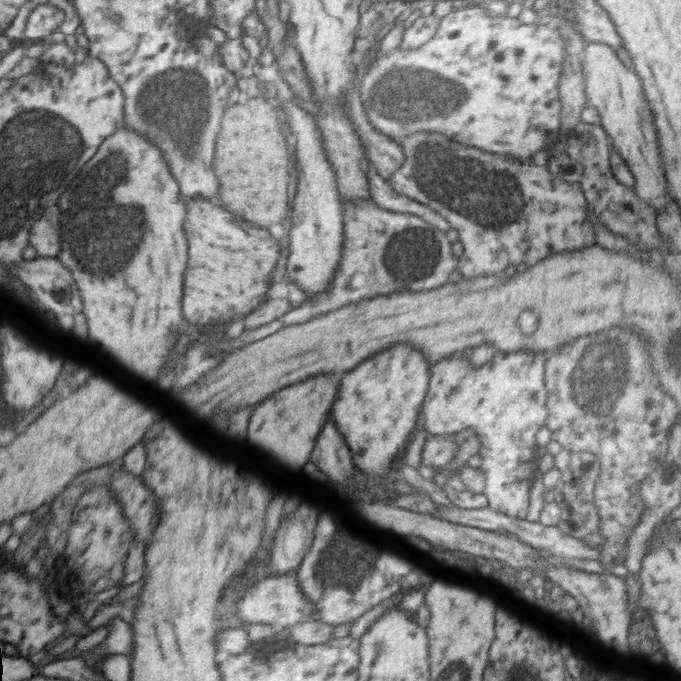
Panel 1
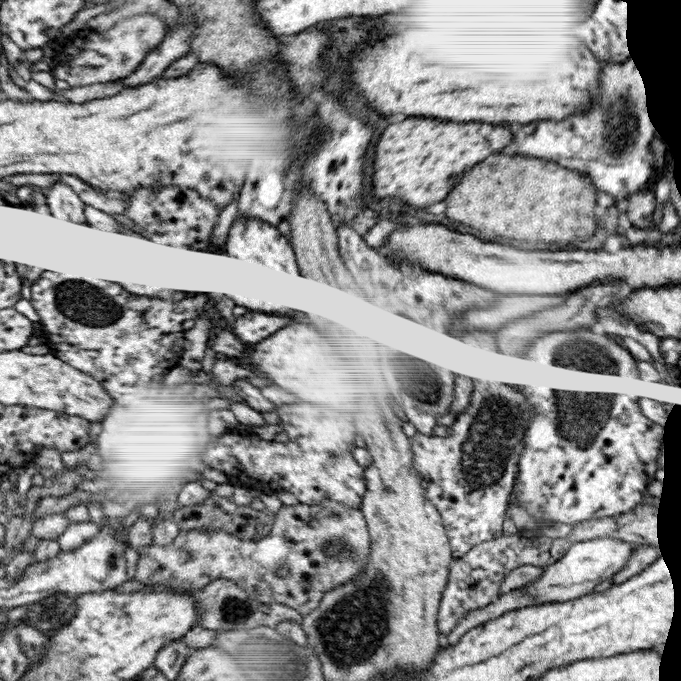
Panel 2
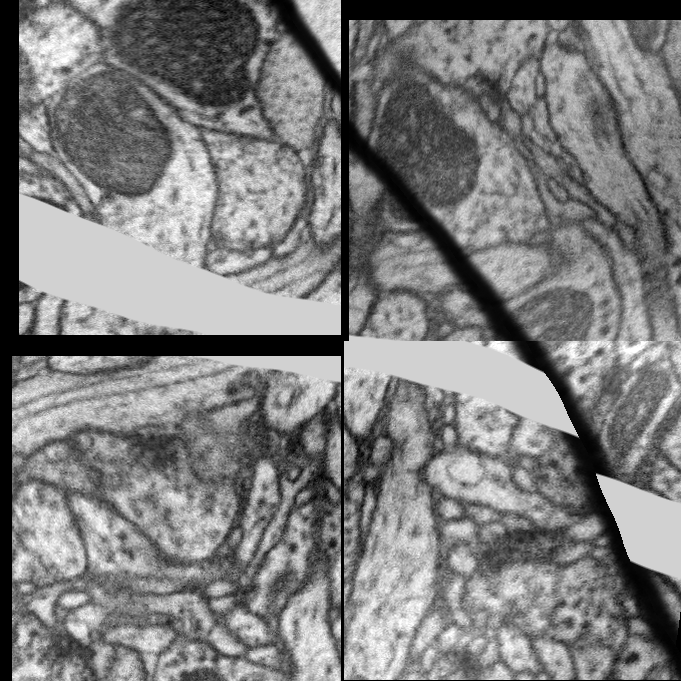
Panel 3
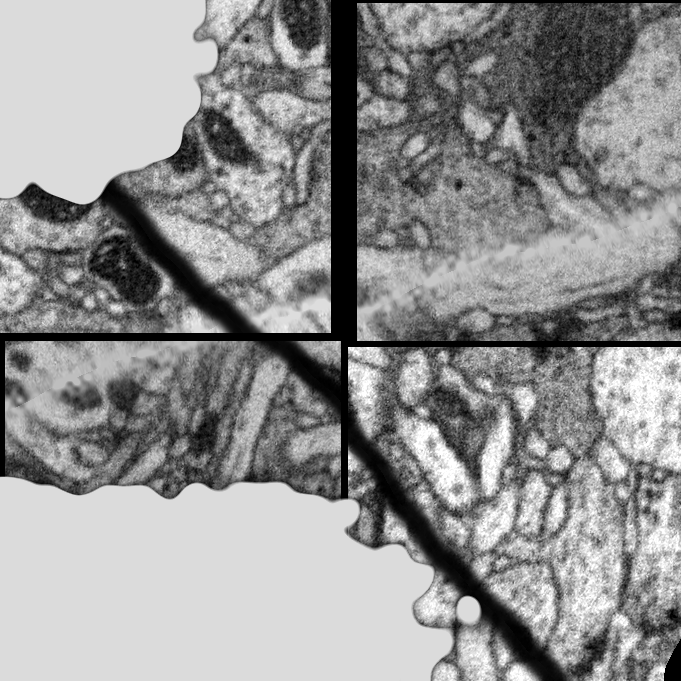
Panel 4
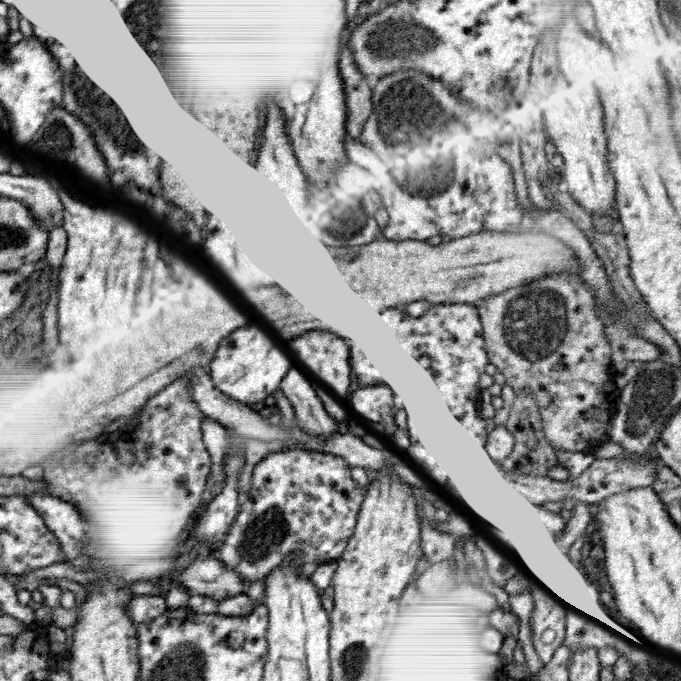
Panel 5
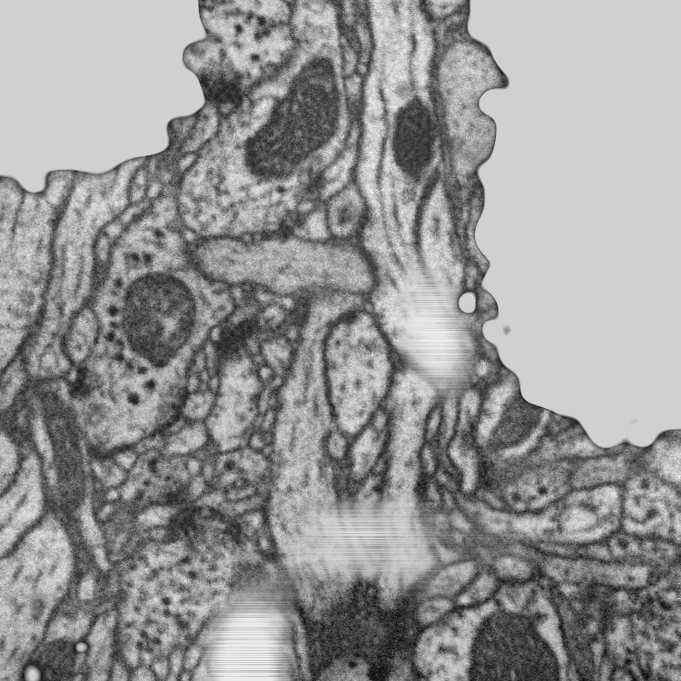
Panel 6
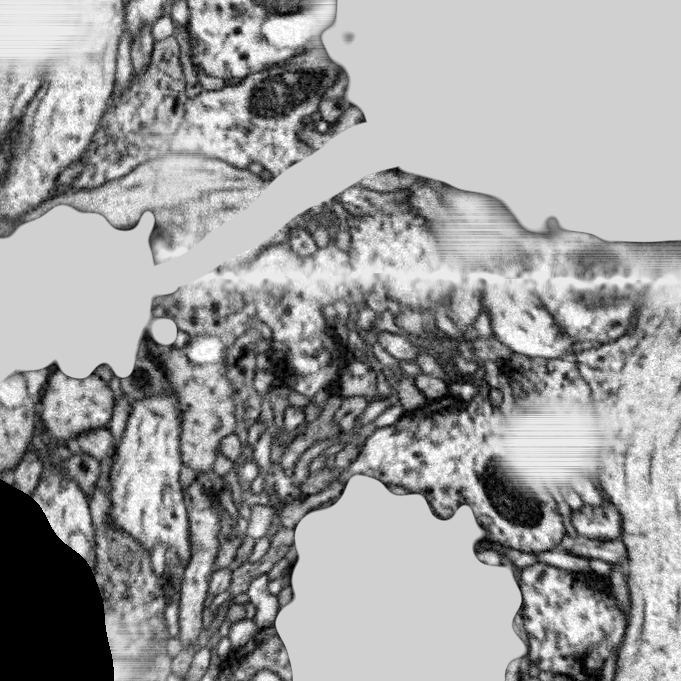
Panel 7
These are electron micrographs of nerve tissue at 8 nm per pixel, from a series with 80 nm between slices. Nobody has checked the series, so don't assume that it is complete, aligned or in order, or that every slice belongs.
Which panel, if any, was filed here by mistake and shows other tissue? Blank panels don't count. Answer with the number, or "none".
4

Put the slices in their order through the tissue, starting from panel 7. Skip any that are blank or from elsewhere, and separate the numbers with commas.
7, 2, 1, 5, 3, 6

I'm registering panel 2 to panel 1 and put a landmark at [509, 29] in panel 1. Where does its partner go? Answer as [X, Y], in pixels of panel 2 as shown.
[643, 478]

